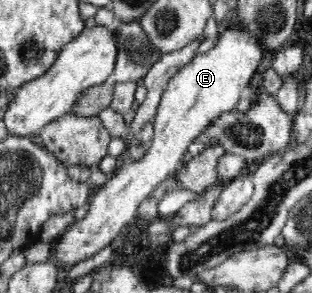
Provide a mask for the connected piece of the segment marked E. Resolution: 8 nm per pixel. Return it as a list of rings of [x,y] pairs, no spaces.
[[[227,29],[220,31],[220,36],[216,45],[209,49],[206,53],[199,53],[195,58],[182,66],[169,80],[165,92],[163,92],[156,117],[153,118],[154,136],[152,145],[149,150],[141,156],[139,160],[127,163],[127,166],[122,166],[119,170],[109,176],[104,185],[99,191],[89,200],[89,212],[79,220],[76,220],[68,231],[61,232],[58,238],[52,243],[51,251],[49,252],[49,263],[53,263],[53,267],[65,270],[91,258],[106,246],[114,246],[118,243],[121,228],[127,227],[129,222],[138,214],[140,204],[145,202],[155,188],[159,187],[171,174],[173,170],[179,166],[183,156],[188,152],[189,144],[195,138],[200,136],[201,130],[207,128],[213,120],[217,119],[223,112],[234,110],[239,103],[249,93],[249,82],[253,78],[253,74],[257,72],[264,51],[259,45],[259,41],[255,39],[255,35],[251,35],[249,31],[243,29]]]

